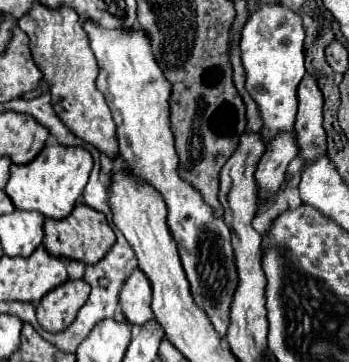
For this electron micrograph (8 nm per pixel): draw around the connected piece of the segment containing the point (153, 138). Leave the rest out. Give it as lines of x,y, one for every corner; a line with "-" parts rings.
84,21
84,31
88,33
90,47
98,61
100,75
96,85
114,115
120,155
126,169
152,183
162,193
168,207
168,227
180,249
192,297
196,305
206,311
220,337
224,337
228,327
228,303
232,299
232,291
236,289
230,231
222,219
214,217
212,207
202,201
200,193
178,177
178,155
168,127
170,83
156,65
150,41
142,31
104,31
88,21

